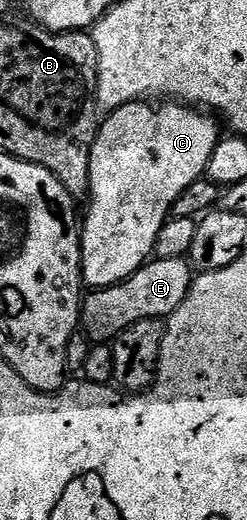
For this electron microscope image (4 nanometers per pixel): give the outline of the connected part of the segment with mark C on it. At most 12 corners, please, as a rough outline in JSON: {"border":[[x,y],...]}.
{"border":[[179,102],[100,123],[79,241],[83,283],[152,259],[221,139]]}

